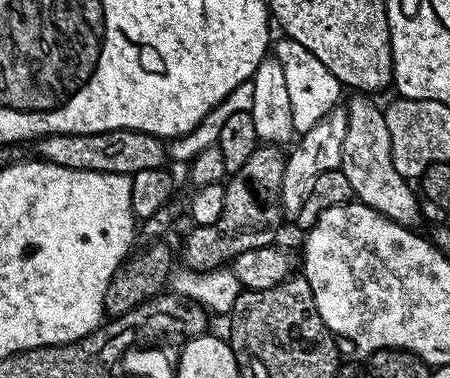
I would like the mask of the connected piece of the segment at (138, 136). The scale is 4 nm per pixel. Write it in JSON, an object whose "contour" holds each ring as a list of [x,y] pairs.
{"contour":[[[120,128],[95,134],[55,134],[36,141],[36,155],[55,166],[67,166],[71,170],[91,170],[103,174],[123,174],[133,177],[139,170],[155,170],[167,164],[167,144],[162,137],[139,130]]]}

